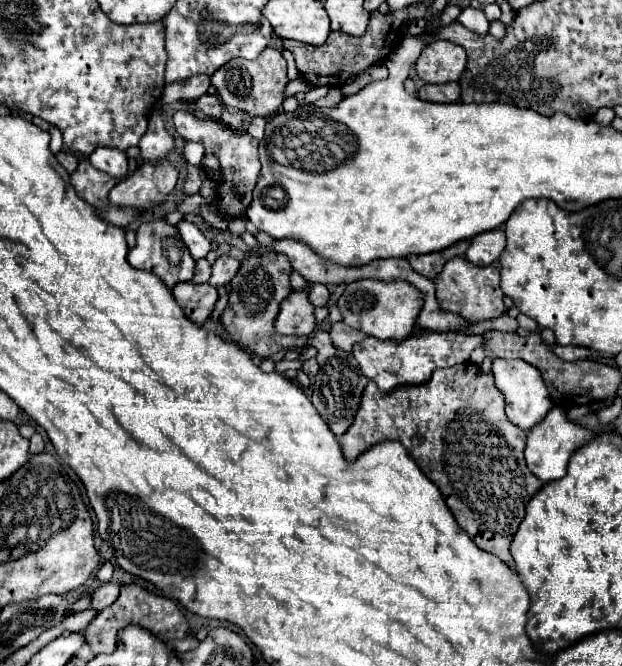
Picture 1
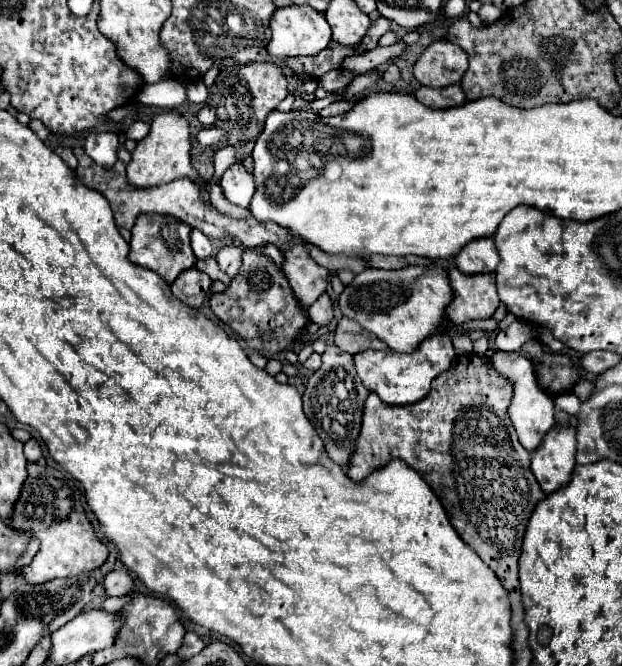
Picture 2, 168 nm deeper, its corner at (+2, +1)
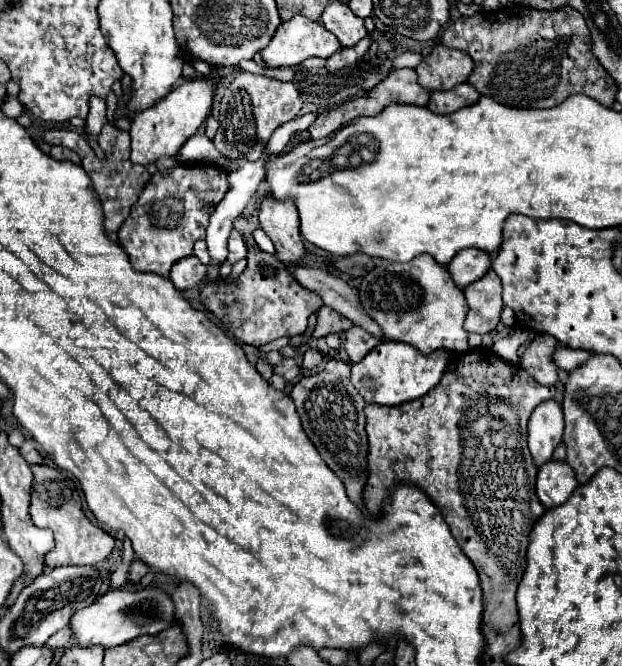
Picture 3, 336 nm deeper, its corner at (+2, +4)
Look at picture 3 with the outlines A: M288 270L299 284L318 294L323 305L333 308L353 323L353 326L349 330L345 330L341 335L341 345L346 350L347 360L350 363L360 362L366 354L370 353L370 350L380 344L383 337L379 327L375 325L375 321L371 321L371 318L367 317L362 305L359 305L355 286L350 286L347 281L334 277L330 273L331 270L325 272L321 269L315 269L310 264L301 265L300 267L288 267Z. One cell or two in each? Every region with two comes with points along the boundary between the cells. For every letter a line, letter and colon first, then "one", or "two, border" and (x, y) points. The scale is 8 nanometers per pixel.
A: two, border (353, 324), (356, 323), (381, 339)

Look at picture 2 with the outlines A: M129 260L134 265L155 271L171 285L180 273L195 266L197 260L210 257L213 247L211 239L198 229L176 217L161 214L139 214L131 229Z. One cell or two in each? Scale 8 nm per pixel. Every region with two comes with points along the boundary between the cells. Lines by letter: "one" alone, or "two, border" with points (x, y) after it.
A: two, border (193, 229), (190, 234), (190, 247), (197, 259)

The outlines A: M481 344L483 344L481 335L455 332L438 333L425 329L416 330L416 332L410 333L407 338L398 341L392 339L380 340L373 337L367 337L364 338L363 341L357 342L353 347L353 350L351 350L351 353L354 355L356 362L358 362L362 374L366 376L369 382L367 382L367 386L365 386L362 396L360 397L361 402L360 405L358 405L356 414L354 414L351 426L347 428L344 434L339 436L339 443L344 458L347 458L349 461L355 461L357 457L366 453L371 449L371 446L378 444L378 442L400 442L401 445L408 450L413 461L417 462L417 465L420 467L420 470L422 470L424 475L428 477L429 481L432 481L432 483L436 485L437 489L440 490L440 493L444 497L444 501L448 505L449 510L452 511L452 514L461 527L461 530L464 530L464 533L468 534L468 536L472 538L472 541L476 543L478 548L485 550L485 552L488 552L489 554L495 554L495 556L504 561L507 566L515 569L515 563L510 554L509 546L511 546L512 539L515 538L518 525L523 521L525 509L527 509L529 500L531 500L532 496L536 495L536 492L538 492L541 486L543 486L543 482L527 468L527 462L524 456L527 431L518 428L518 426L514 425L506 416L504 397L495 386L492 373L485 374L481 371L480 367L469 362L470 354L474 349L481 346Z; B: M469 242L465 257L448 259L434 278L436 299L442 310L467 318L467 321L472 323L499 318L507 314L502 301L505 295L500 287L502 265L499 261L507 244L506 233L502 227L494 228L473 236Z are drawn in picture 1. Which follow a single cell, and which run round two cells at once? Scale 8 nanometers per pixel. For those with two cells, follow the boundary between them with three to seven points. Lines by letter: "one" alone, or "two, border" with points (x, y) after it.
A: two, border (468, 362), (438, 368), (421, 383), (399, 385), (387, 391), (369, 381)
B: two, border (464, 257), (479, 265), (487, 265), (492, 261), (498, 261)

